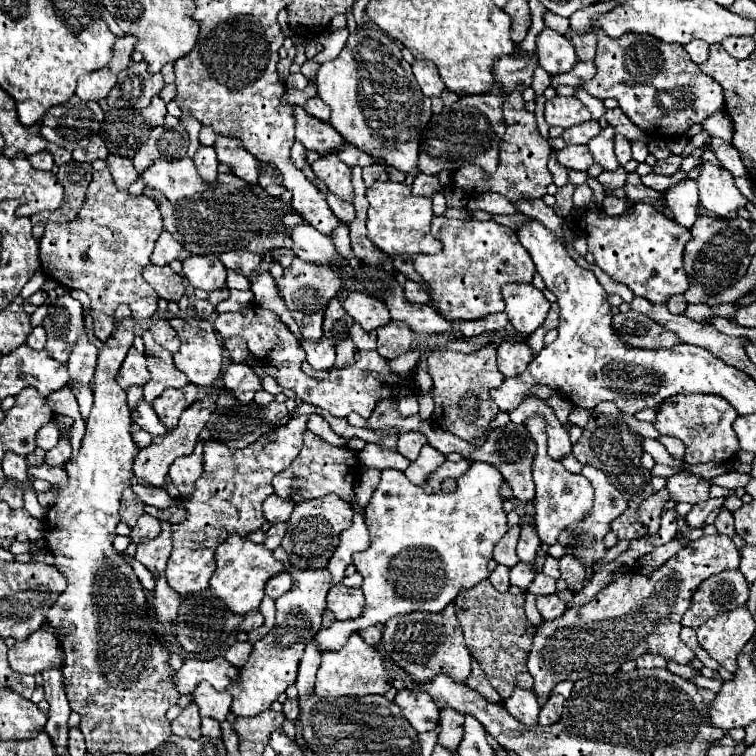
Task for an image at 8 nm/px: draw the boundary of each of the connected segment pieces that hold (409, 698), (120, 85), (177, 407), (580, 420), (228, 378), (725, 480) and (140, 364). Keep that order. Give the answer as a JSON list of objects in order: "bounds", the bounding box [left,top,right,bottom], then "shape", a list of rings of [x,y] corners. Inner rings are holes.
[{"bounds":[394,689,440,733],"shape":[[[402,689],[394,697],[394,703],[402,709],[402,715],[410,721],[410,725],[418,733],[430,731],[438,725],[440,711],[428,693],[420,693],[420,691],[416,693],[410,689]]]},{"bounds":[106,63,164,109],"shape":[[[132,63],[126,71],[118,75],[116,87],[110,91],[106,97],[110,107],[134,107],[142,109],[150,103],[154,95],[160,93],[164,87],[162,73],[148,73],[148,65],[142,63]]]},{"bounds":[152,383,198,429],"shape":[[[188,383],[186,387],[180,387],[180,389],[166,389],[158,399],[152,401],[152,407],[154,407],[156,415],[160,417],[160,421],[168,429],[174,429],[178,425],[180,413],[196,401],[196,393],[198,393],[198,387],[192,383]]]},{"bounds":[569,409,590,428],"shape":[[[573,409],[569,414],[570,424],[577,425],[578,427],[581,428],[585,427],[586,423],[588,423],[589,418],[590,418],[590,413],[583,409],[579,410]]]},{"bounds":[222,363,262,405],"shape":[[[230,363],[222,373],[222,385],[224,389],[230,389],[230,393],[234,393],[234,397],[238,397],[238,403],[242,405],[252,401],[256,389],[262,389],[260,379],[246,363],[240,363],[240,365]]]},{"bounds":[710,473,750,489],"shape":[[[724,473],[720,477],[710,479],[714,485],[726,487],[726,489],[736,489],[736,487],[744,487],[750,481],[750,475],[740,475],[740,473]]]},{"bounds":[116,347,150,389],"shape":[[[134,347],[128,351],[128,355],[126,355],[126,359],[118,371],[116,381],[122,389],[134,387],[134,385],[142,387],[144,383],[150,381],[150,373],[146,369],[146,357],[140,351],[136,351]]]}]

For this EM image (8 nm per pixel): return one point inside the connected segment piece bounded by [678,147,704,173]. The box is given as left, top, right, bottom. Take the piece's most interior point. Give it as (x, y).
(690, 162)

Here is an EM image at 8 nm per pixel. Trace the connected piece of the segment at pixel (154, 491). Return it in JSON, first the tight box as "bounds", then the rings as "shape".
{"bounds":[130,477,176,509],"shape":[[[134,477],[134,481],[130,481],[130,487],[134,489],[134,493],[138,493],[138,499],[146,505],[154,505],[158,509],[168,509],[176,505],[176,499],[172,499],[162,487],[146,485],[140,477]]]}

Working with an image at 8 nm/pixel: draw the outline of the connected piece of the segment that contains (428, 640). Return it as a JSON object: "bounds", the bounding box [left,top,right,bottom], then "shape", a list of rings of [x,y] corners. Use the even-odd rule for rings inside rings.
{"bounds":[382,603,470,685],"shape":[[[450,603],[440,613],[424,613],[414,611],[402,617],[394,617],[384,625],[382,645],[388,657],[408,673],[410,681],[416,685],[424,685],[424,681],[432,681],[436,675],[448,675],[450,679],[464,683],[470,675],[470,651],[464,645],[464,635],[460,623],[454,613],[454,605]]]}

